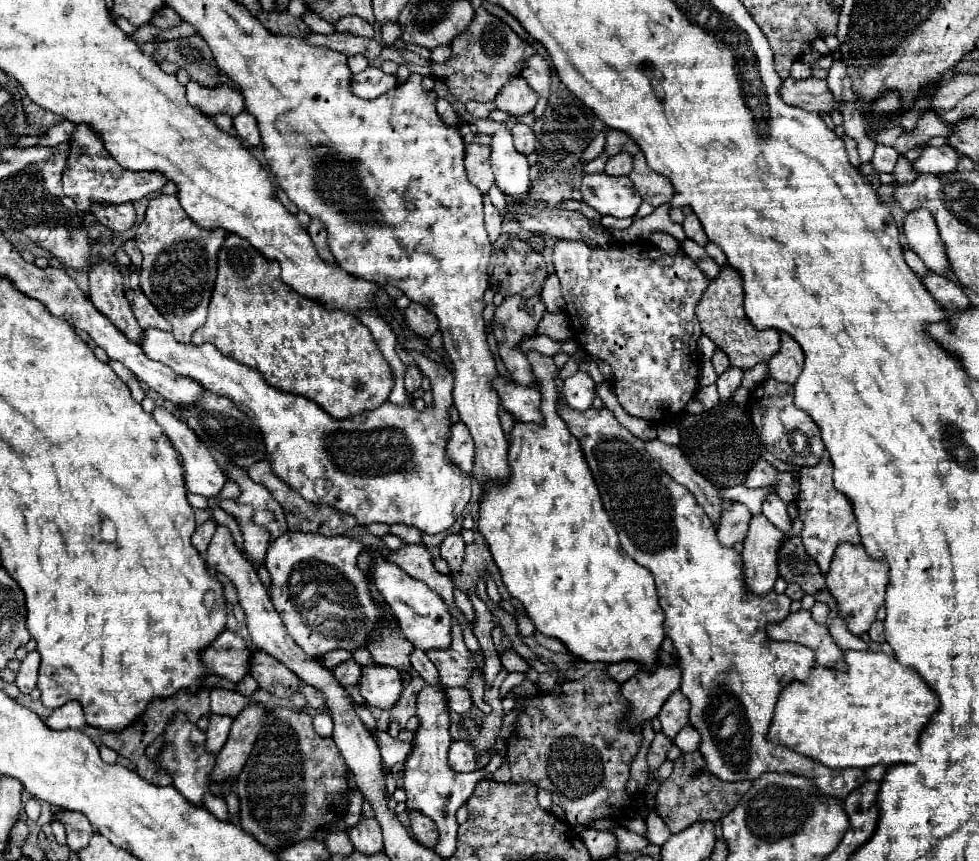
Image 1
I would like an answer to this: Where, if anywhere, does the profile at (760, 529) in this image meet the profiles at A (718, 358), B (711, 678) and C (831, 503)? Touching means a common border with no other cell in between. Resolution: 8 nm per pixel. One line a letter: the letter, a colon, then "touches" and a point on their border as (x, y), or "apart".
A: apart
B: touches (746, 583)
C: touches (802, 525)

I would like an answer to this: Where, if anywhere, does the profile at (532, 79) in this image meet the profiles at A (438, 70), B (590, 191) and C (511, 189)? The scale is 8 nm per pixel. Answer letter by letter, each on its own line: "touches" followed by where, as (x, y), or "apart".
A: touches (524, 64)
B: apart
C: apart

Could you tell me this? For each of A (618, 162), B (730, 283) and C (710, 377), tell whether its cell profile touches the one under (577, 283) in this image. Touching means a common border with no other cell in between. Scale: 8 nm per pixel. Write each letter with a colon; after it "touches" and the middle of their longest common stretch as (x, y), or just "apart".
A: apart
B: touches (696, 307)
C: touches (699, 374)

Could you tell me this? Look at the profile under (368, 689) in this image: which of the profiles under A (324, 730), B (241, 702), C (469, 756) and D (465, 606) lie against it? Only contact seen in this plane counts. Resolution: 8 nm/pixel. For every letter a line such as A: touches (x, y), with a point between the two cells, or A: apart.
A: apart
B: apart
C: apart
D: apart

